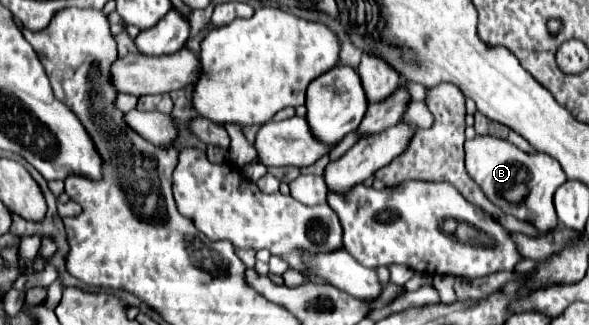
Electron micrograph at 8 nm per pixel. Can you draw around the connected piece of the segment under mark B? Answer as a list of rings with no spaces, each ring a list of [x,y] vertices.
[[[475,136],[465,142],[465,164],[469,176],[503,212],[513,214],[519,220],[527,220],[539,230],[551,230],[557,226],[553,194],[567,182],[567,176],[561,164],[557,164],[549,154],[523,152],[509,140],[501,140],[497,136]]]

